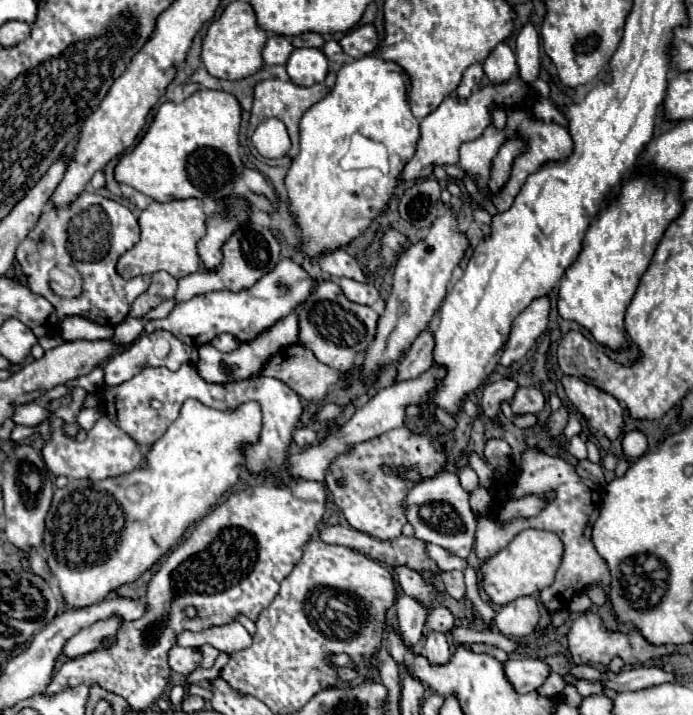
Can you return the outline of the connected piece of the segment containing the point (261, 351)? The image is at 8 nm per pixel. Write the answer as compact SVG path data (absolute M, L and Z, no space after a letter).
M296 306L296 310L292 310L292 314L288 314L288 318L276 322L276 326L272 326L270 330L266 330L264 334L260 334L258 338L254 338L252 342L242 342L238 350L234 352L220 352L216 350L212 344L204 344L198 348L198 374L206 380L206 382L216 382L216 384L224 384L224 382L232 382L232 380L246 380L254 374L258 374L262 370L262 366L266 364L266 360L270 356L274 356L280 348L284 346L292 346L298 344L298 310L300 306Z

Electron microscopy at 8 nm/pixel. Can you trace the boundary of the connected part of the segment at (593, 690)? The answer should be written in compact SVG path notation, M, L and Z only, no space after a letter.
M578 680L576 682L576 688L578 688L578 692L586 698L586 696L590 696L590 694L602 694L602 682L588 682L588 680Z

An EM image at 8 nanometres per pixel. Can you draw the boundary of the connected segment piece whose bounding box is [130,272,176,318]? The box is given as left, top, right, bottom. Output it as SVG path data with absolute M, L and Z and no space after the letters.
M156 272L152 274L150 288L136 298L136 302L130 308L132 318L142 318L148 314L148 310L156 308L164 300L172 300L176 294L176 278L172 278L168 272Z

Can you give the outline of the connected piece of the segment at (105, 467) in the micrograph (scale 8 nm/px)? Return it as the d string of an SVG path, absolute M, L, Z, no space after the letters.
M102 416L92 426L92 430L88 432L84 442L78 442L78 440L72 440L68 436L64 436L62 420L56 418L52 422L52 440L46 442L46 446L42 448L46 468L54 476L90 478L90 480L104 480L104 478L110 478L110 476L126 474L126 472L144 464L144 454L146 454L146 450L140 450L138 444L128 434L124 434L114 422L108 420L108 416Z

